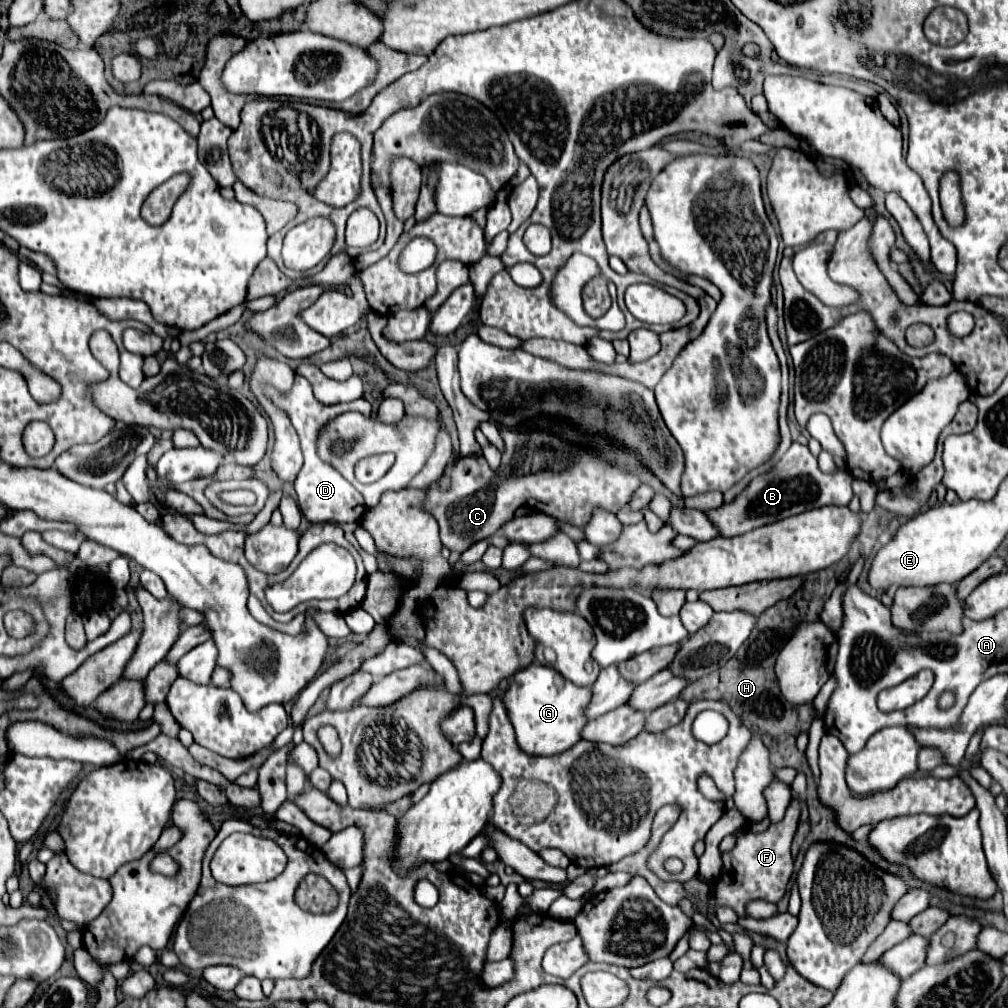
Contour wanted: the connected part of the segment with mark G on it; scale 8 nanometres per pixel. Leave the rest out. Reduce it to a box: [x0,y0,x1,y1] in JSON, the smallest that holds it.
[501,662,589,756]

